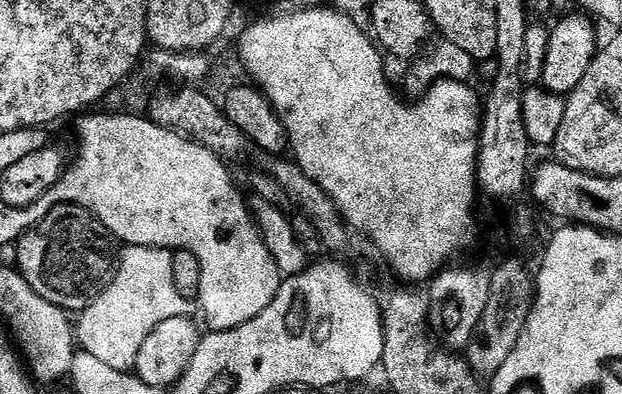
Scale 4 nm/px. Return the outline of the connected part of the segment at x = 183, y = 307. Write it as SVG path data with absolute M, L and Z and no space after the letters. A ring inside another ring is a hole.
M128 246L119 253L116 276L110 286L89 308L79 313L74 331L79 347L94 354L114 370L132 372L138 362L142 342L150 338L154 326L162 326L166 318L191 317L194 304L174 284L172 252L167 248Z

